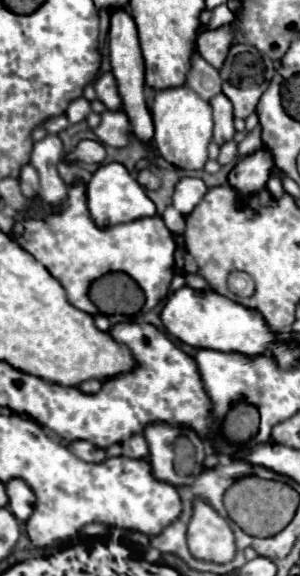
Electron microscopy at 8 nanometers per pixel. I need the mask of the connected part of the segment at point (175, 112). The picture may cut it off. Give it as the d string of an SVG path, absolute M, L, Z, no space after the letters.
M188 85L162 89L152 103L154 143L160 155L178 169L202 169L208 161L208 143L212 141L212 109Z

